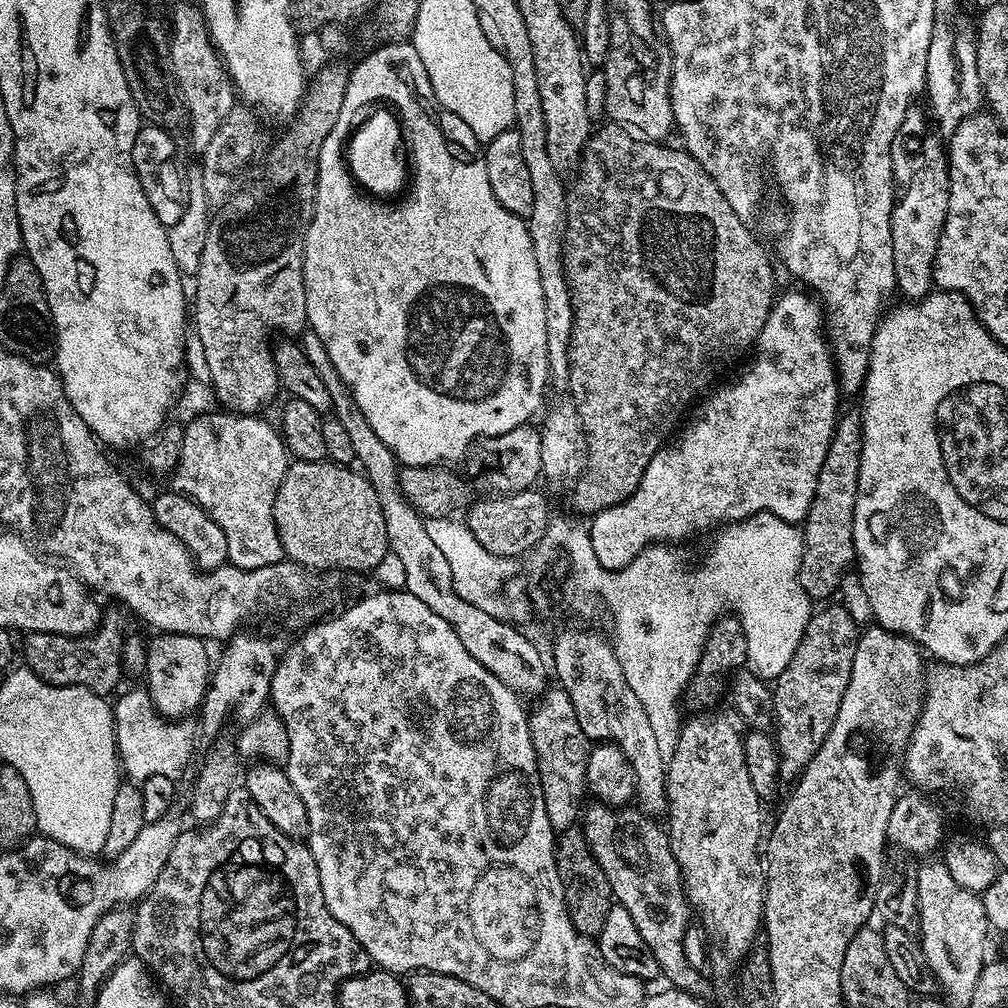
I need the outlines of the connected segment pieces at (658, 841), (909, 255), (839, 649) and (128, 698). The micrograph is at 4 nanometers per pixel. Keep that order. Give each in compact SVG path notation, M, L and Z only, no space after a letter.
M590 804L582 812L584 837L610 881L615 903L621 904L629 912L634 926L638 926L646 946L650 946L650 954L658 961L660 976L680 992L711 1001L711 982L701 969L690 966L682 950L682 938L686 938L690 926L690 905L665 825L636 806Z
M928 136L921 142L916 165L912 168L912 177L908 180L908 189L899 193L890 218L890 238L894 246L896 275L895 291L901 292L904 295L901 297L908 302L922 300L933 291L932 271L950 206L948 153L942 140L940 144L941 137L936 136Z
M829 603L829 608L820 606L813 611L808 620L806 630L802 634L802 642L798 642L798 650L794 650L794 658L790 658L790 666L777 676L772 688L771 715L774 717L774 739L776 752L780 756L781 781L795 781L800 773L814 758L814 754L822 746L830 726L834 726L834 718L838 714L838 706L842 702L842 694L846 694L846 682L850 682L850 669L854 667L854 650L858 627L856 620L840 604Z
M147 687L132 688L113 703L117 755L125 775L134 782L151 776L181 779L190 758L192 730L182 720L167 720L153 706Z

